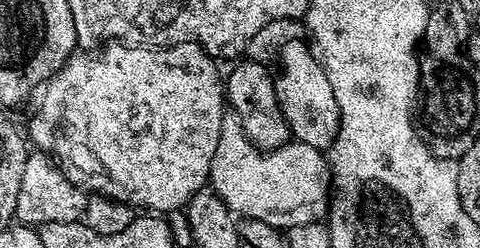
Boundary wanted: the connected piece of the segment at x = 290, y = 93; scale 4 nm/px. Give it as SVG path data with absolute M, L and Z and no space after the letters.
M293 38L290 42L286 41L279 51L281 75L278 73L275 78L277 99L292 137L325 152L332 147L341 130L341 106L335 100L335 92L331 92L331 80L327 80L327 72L321 67L318 55L311 49L310 43L305 42Z

